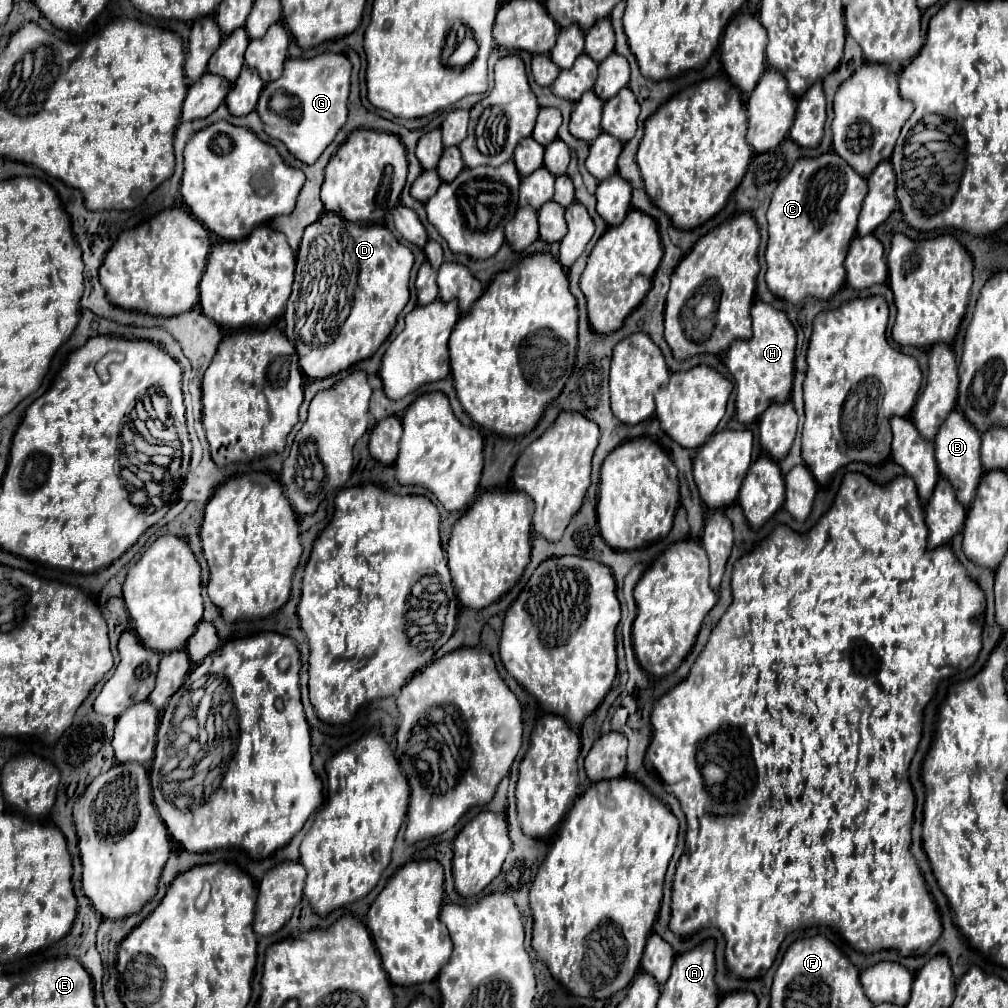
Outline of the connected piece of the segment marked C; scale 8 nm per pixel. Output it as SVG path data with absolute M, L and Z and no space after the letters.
M825 152L817 158L801 158L791 168L789 176L775 188L767 220L767 286L769 290L799 304L807 296L829 298L845 282L845 252L855 236L857 216L867 194L867 182L835 152Z

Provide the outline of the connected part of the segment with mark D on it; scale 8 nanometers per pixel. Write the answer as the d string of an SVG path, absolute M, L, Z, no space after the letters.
M325 212L317 222L305 228L297 252L293 292L285 312L285 336L295 344L299 366L309 378L327 378L347 370L351 364L369 358L385 342L395 326L399 312L409 300L407 286L411 268L411 250L401 246L393 232L383 224L353 224L333 212Z

